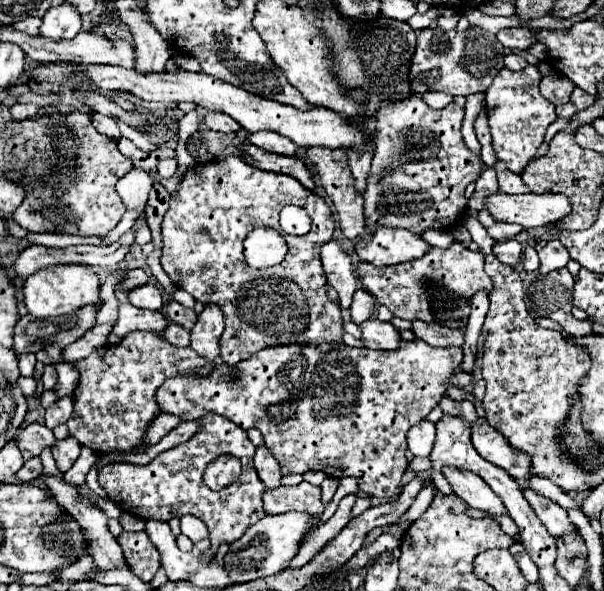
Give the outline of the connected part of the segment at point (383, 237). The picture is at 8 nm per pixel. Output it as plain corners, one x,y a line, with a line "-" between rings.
382,228
374,232
374,238
370,242
360,242
356,246
356,254
360,256
360,260
382,268
418,260
430,248
432,246
428,242
424,242
418,234
410,230

